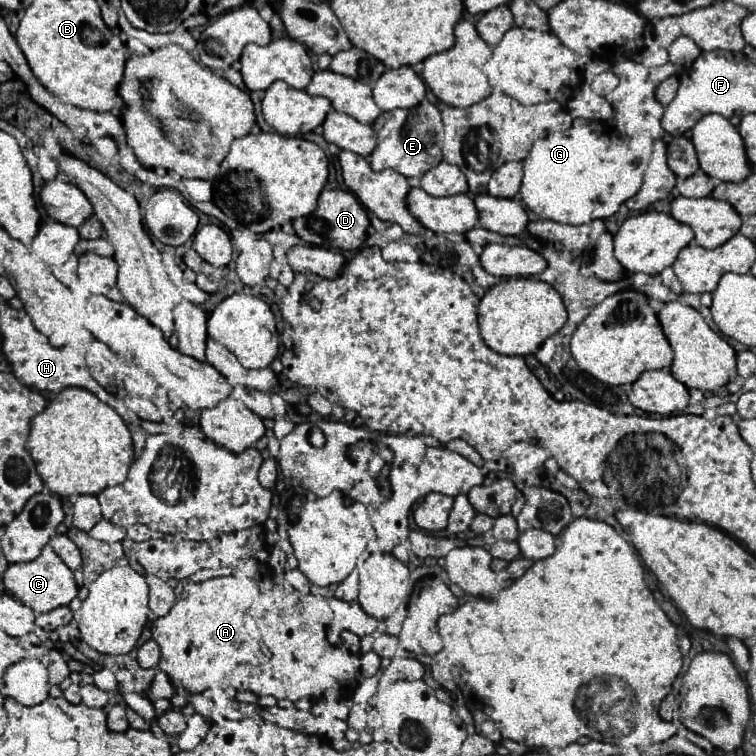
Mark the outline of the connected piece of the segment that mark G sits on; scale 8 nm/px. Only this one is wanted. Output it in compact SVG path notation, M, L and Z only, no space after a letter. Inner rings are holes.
M592 124L572 126L568 130L538 138L526 160L520 194L524 204L540 218L584 224L596 218L608 218L638 194L644 182L644 170L652 156L650 138L630 138L614 132L596 130Z

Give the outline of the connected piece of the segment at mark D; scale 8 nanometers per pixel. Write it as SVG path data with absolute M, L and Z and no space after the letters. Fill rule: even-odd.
M324 187L316 200L316 210L312 214L292 220L294 234L300 236L302 242L340 251L357 251L363 248L369 226L370 221L363 206L350 192L340 188Z

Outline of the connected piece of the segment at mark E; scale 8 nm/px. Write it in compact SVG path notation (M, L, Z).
M422 100L410 108L386 110L376 120L372 120L370 126L376 134L376 146L370 154L370 166L376 172L384 168L392 168L406 178L410 176L420 178L426 170L430 170L432 166L444 160L442 146L440 146L442 144L440 134L444 132L442 116L440 116L438 106L428 100Z

